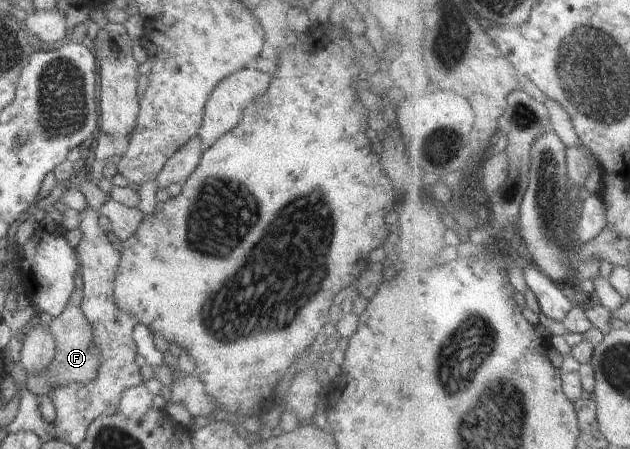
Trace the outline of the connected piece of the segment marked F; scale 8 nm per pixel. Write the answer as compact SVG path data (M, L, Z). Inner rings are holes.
M78 287L73 290L70 300L61 315L51 322L49 331L55 342L55 357L47 372L41 372L38 376L30 376L26 381L26 390L32 395L48 396L52 388L71 382L93 381L99 367L99 352L93 341L93 332L80 308L83 299L83 291Z

